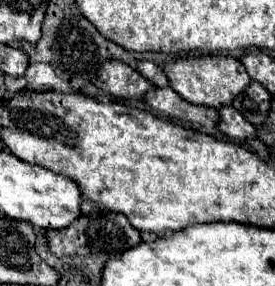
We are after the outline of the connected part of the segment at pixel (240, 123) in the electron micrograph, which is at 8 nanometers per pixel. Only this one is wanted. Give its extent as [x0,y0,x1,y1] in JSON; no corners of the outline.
[220,107,256,141]

